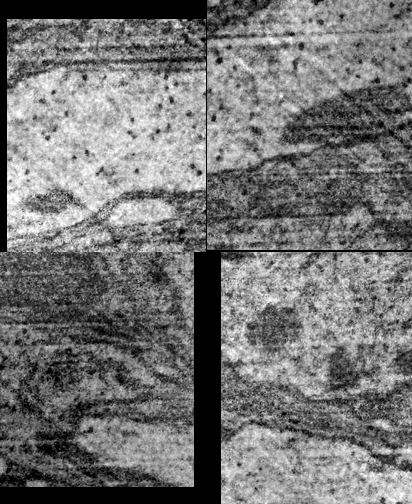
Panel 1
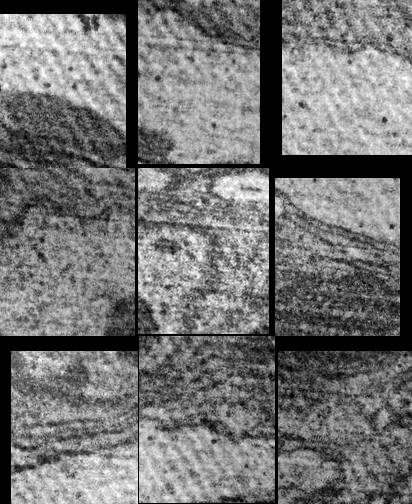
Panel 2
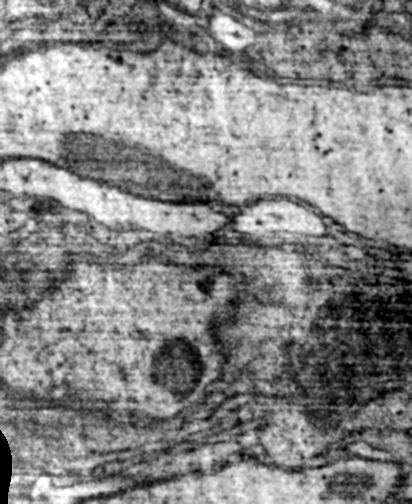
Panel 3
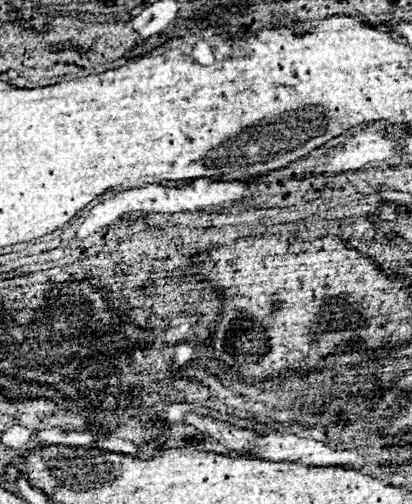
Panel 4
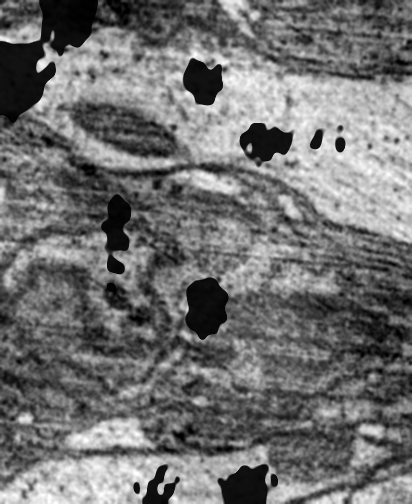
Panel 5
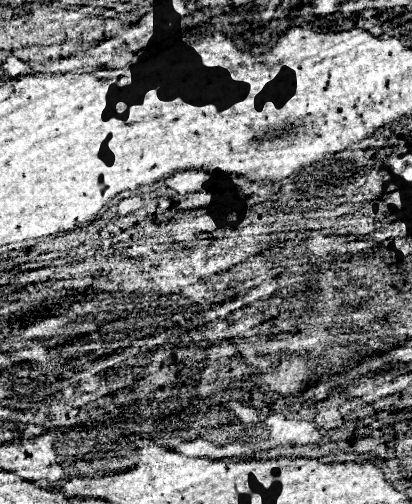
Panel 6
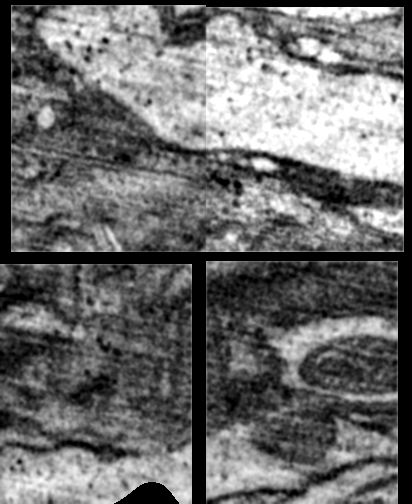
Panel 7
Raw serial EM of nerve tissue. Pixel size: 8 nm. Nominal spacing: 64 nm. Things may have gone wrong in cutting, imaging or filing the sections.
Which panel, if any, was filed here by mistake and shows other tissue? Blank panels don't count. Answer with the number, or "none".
none

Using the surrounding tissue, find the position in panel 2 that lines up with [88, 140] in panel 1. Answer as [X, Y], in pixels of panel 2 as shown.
[332, 114]

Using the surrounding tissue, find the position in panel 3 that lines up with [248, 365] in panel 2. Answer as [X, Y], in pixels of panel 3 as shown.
[290, 397]

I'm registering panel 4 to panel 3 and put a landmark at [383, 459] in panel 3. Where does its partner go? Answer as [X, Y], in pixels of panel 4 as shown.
[51, 450]

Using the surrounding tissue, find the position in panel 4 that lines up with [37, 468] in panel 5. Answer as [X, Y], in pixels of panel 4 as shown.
[349, 481]

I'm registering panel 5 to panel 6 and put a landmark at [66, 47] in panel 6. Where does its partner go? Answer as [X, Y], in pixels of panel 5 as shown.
[345, 47]

